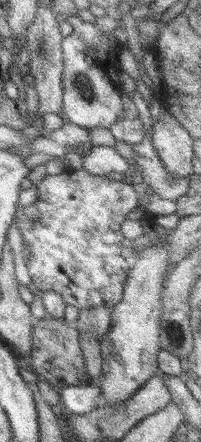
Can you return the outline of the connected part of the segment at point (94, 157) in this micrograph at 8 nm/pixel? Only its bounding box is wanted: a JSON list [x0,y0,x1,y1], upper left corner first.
[81,146,128,176]

